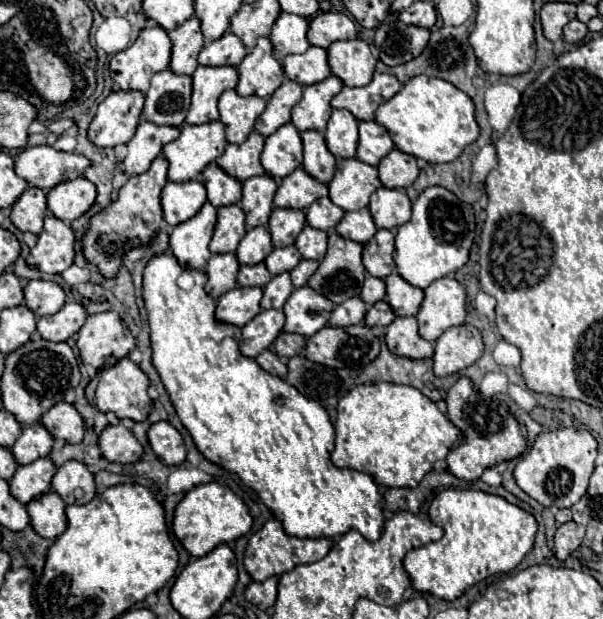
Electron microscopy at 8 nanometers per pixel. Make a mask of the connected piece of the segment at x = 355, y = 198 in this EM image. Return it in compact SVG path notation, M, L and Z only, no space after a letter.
M337 158L335 176L327 184L329 198L345 212L361 210L369 204L369 196L381 186L377 168L357 158Z

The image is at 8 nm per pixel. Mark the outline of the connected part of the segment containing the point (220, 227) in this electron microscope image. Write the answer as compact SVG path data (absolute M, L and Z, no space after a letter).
M237 204L219 208L215 232L209 242L211 254L225 254L225 252L233 254L243 236L245 236L245 214L241 212L241 208Z

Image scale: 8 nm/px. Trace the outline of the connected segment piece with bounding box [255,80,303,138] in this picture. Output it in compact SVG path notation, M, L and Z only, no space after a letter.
M283 80L283 84L275 90L273 98L267 100L267 108L265 112L257 118L255 122L255 130L261 136L271 136L279 126L289 122L289 112L293 110L293 106L297 104L297 100L301 100L301 92L303 88L293 82L293 80Z

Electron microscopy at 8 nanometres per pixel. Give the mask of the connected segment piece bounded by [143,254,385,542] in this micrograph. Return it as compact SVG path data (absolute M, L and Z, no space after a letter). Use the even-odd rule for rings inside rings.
M171 254L155 256L143 274L143 298L149 312L153 366L157 368L175 412L189 430L199 452L209 462L235 472L249 488L253 488L261 502L283 524L285 534L297 538L335 538L347 530L357 530L365 540L375 542L385 526L385 500L379 494L379 486L373 476L333 466L329 456L335 446L335 430L325 408L313 400L305 400L297 388L287 384L283 378L265 372L253 358L241 356L241 330L237 326L217 322L215 300L207 296L203 286L205 272L181 268ZM181 272L187 272L193 278L193 286L189 290L183 290L177 284Z

